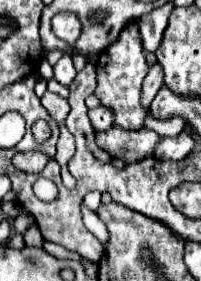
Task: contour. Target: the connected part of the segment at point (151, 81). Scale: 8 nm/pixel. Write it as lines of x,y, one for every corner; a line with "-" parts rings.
153,64
145,76
145,82
143,82
143,104
149,106
151,100
155,98
157,90
163,86
163,68
161,64

